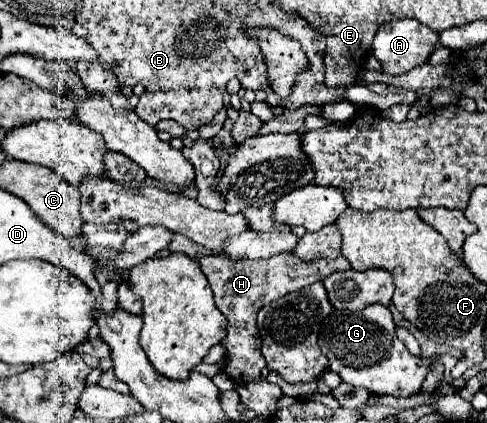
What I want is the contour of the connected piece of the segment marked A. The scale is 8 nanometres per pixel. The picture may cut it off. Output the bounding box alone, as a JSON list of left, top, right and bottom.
[372,19,440,75]

